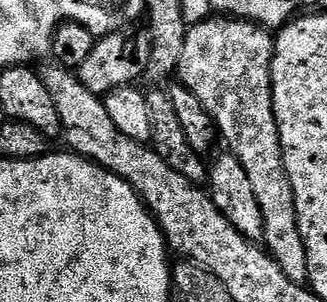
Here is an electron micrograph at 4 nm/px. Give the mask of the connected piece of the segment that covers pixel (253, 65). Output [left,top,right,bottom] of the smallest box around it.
[177,16,307,284]

